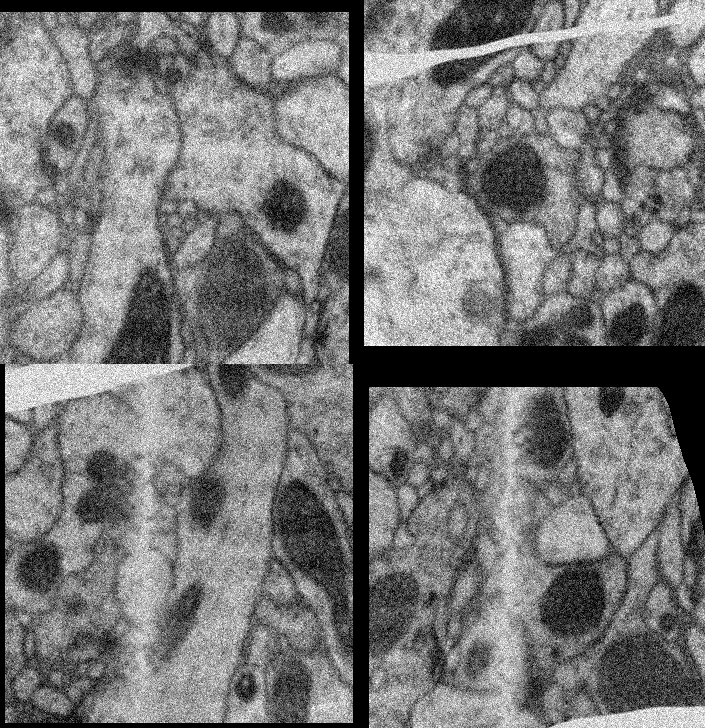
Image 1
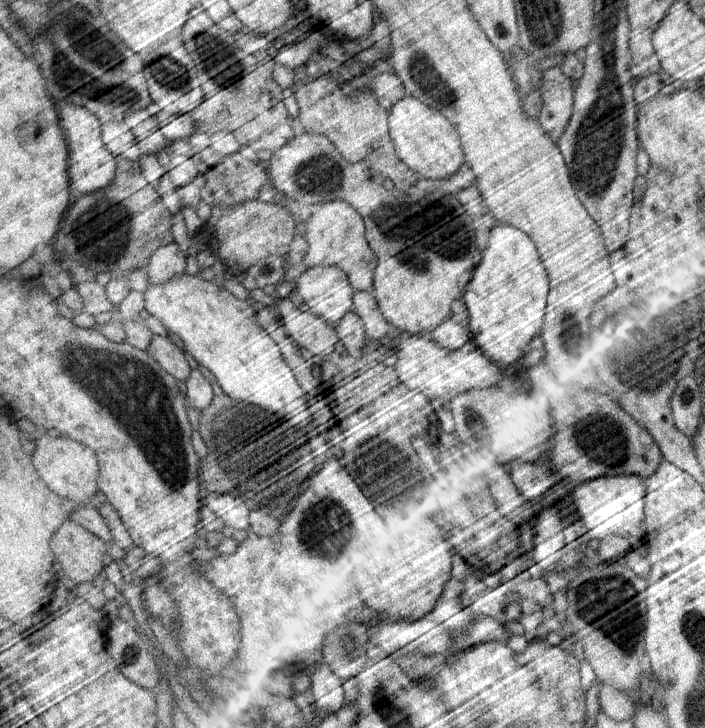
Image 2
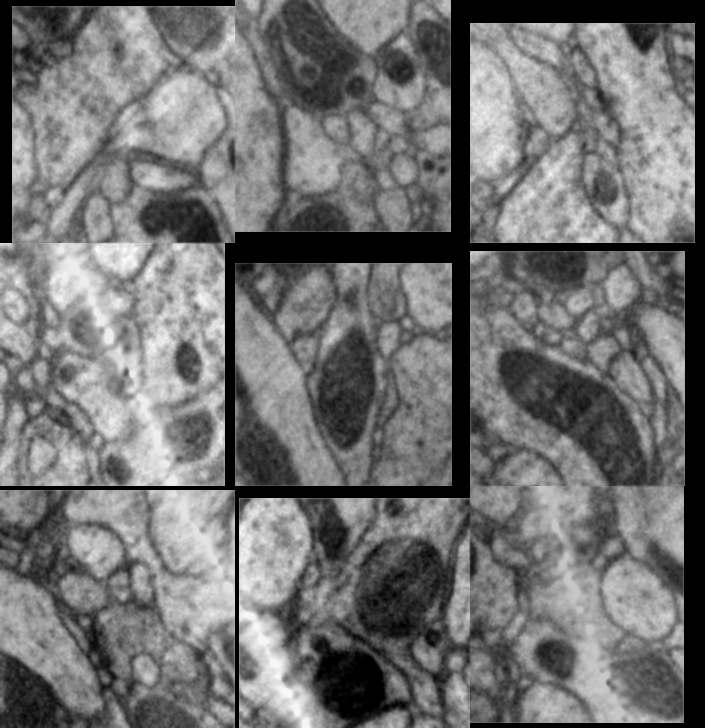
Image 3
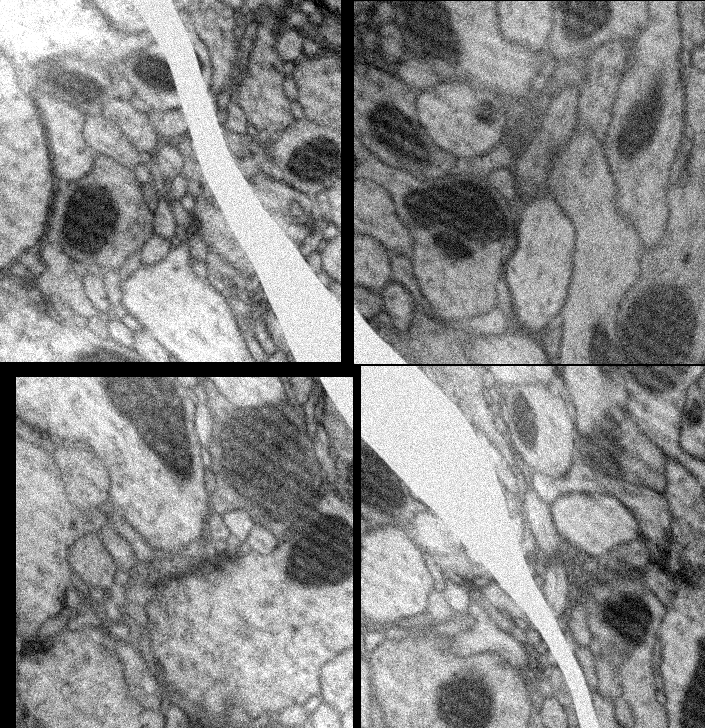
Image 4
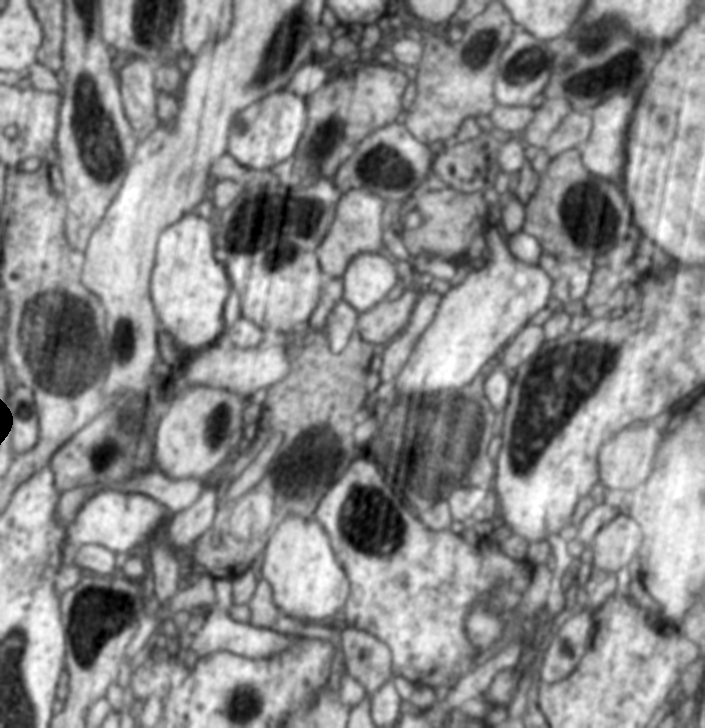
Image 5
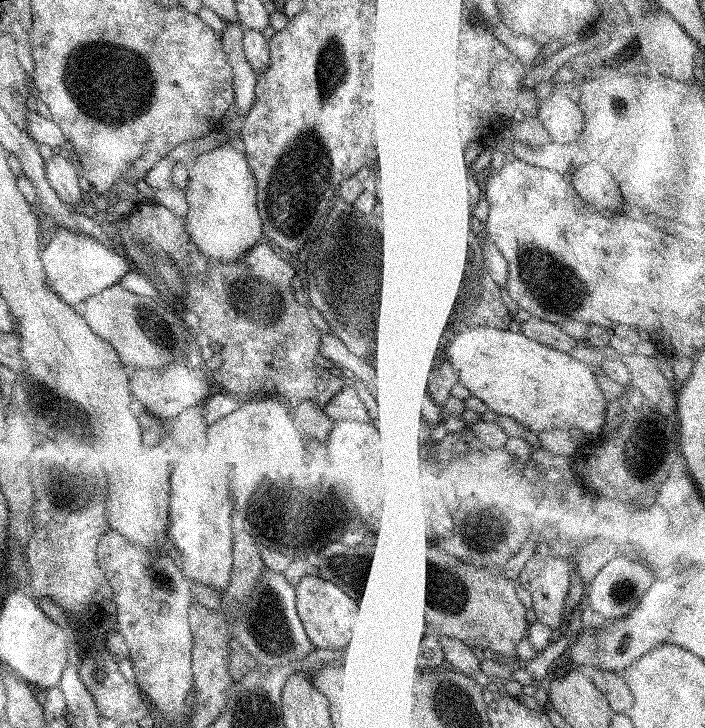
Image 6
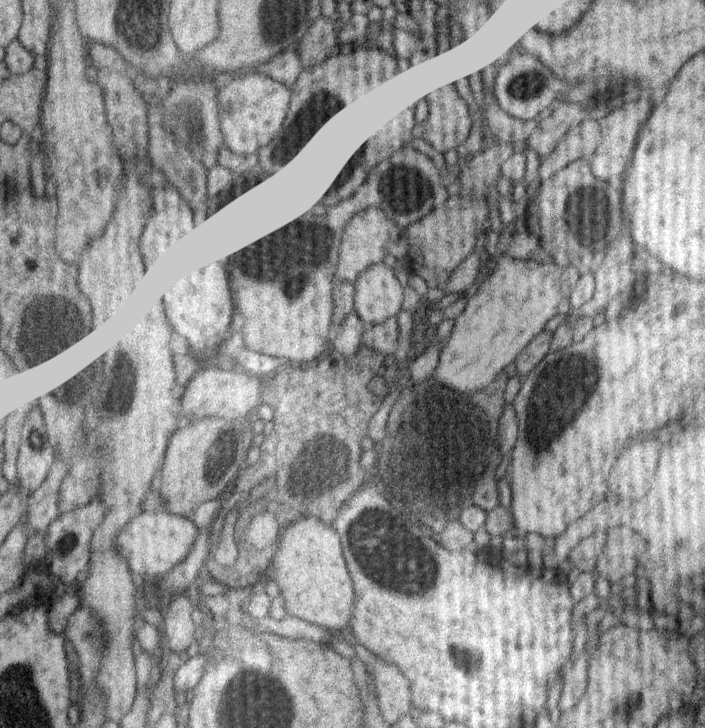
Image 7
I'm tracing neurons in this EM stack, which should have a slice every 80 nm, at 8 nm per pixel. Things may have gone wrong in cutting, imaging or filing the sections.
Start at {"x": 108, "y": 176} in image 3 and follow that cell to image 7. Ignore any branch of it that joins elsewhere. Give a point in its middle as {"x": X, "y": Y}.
{"x": 391, "y": 690}

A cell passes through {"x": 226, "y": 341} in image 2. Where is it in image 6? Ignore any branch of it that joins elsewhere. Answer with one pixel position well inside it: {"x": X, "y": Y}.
{"x": 544, "y": 389}

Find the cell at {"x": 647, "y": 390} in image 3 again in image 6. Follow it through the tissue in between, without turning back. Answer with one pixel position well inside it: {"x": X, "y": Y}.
{"x": 542, "y": 332}

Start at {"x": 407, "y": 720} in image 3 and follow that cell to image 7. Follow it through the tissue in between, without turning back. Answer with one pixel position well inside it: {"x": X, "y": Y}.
{"x": 154, "y": 543}

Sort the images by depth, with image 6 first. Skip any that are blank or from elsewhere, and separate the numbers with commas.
6, 7, 4, 5, 2, 1, 3

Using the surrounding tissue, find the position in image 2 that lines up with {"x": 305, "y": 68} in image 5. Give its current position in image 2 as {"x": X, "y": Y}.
{"x": 391, "y": 76}

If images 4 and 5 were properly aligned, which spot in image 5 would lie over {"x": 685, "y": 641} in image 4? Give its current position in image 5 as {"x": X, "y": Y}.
{"x": 35, "y": 644}

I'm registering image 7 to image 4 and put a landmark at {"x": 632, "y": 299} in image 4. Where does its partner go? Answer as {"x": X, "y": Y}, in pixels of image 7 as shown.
{"x": 82, "y": 301}

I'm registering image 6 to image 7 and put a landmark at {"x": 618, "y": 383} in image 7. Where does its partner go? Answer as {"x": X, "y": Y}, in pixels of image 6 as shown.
{"x": 608, "y": 269}

